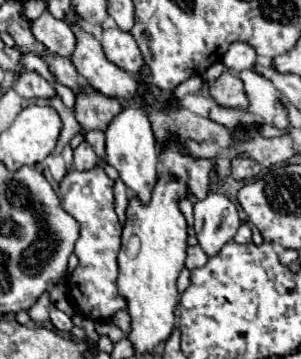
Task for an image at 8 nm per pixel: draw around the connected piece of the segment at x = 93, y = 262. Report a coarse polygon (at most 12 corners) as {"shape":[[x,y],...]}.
{"shape":[[70,169],[60,201],[80,225],[70,275],[78,311],[106,321],[116,289],[122,225],[114,181]]}

